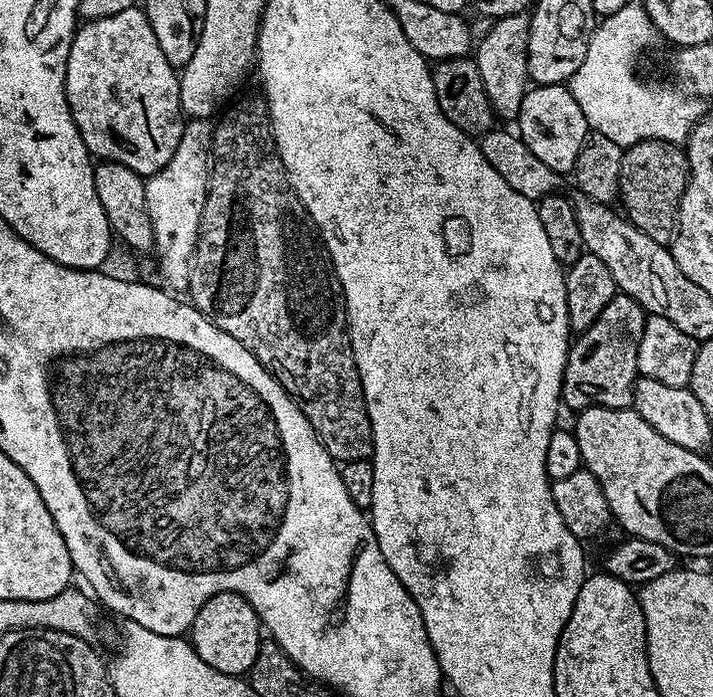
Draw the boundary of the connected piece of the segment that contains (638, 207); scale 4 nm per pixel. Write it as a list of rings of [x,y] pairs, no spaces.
[[[664,140],[640,141],[636,145],[624,148],[624,157],[620,167],[619,203],[624,203],[626,219],[642,234],[649,235],[654,241],[671,245],[676,234],[676,219],[682,202],[682,194],[688,185],[688,153],[679,143]]]

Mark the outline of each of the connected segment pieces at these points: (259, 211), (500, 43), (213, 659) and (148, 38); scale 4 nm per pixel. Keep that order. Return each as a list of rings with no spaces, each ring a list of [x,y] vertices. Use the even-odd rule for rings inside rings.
[[[260,94],[239,100],[215,121],[212,129],[208,193],[202,206],[200,233],[196,235],[186,292],[192,295],[191,303],[207,320],[226,330],[230,338],[238,338],[287,390],[333,460],[367,460],[372,455],[372,427],[354,362],[352,340],[348,337],[340,280],[314,231],[308,211],[288,181],[288,171],[272,136],[267,100]]]
[[[501,16],[484,37],[479,37],[474,48],[474,59],[478,74],[482,78],[484,92],[493,113],[504,120],[515,121],[520,115],[522,98],[530,84],[528,75],[528,22],[529,17]]]
[[[233,592],[208,597],[198,610],[190,632],[192,649],[198,654],[198,658],[202,658],[202,662],[206,662],[206,666],[214,666],[214,670],[231,676],[243,677],[251,673],[254,658],[258,658],[262,643],[262,625],[254,606],[250,606],[246,598]]]
[[[143,7],[127,8],[119,14],[110,14],[110,18],[81,23],[72,38],[64,85],[78,134],[82,134],[82,142],[86,142],[97,161],[128,166],[147,178],[174,158],[186,123],[180,111],[180,77],[177,69],[166,62],[166,54],[162,54],[158,38],[150,30]]]

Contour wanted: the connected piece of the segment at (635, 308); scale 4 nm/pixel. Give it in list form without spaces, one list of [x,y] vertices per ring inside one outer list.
[[[617,294],[598,314],[594,326],[571,341],[560,387],[565,409],[632,407],[632,391],[638,379],[638,342],[642,342],[645,319],[646,313],[638,301]]]

